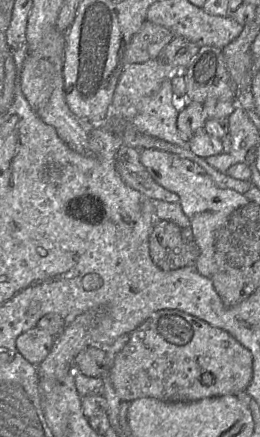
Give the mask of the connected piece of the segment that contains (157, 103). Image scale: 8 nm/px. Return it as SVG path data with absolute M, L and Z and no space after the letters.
M170 78L163 81L161 87L143 103L133 119L133 124L140 131L168 143L188 147L177 128L179 101L172 91Z

